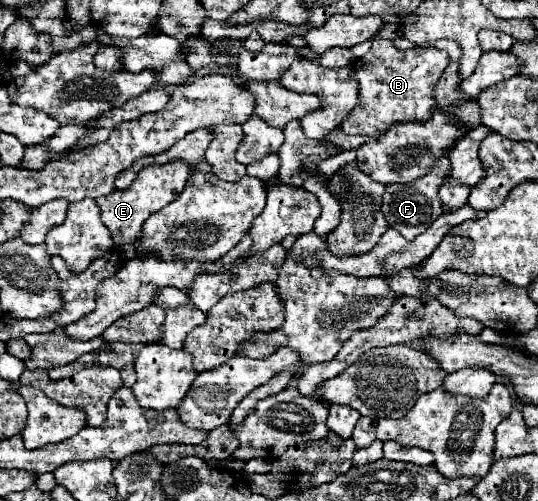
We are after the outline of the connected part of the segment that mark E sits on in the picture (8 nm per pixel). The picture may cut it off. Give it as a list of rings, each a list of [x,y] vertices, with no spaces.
[[[181,159],[169,161],[165,165],[147,165],[139,171],[137,179],[127,189],[117,189],[107,196],[96,199],[101,211],[101,219],[111,231],[114,243],[133,243],[139,237],[141,225],[149,219],[149,215],[157,213],[173,199],[177,199],[177,195],[181,195],[189,175],[191,175],[191,169]]]

